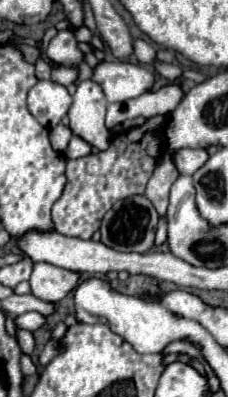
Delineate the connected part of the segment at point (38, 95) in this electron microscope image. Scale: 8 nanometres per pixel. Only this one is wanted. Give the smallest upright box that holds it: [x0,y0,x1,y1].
[28,81,72,129]

